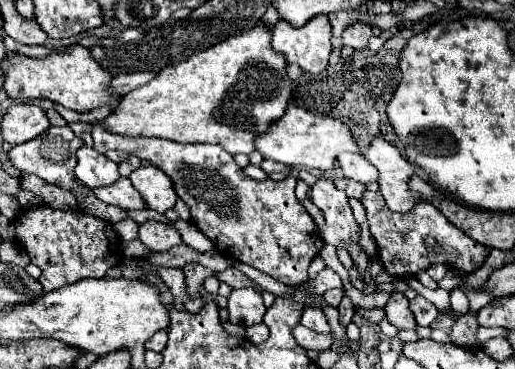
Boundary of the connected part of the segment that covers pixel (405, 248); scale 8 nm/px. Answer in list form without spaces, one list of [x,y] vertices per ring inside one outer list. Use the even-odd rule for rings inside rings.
[[[364,190],[360,202],[366,208],[370,234],[378,246],[378,258],[390,276],[406,278],[406,276],[418,274],[420,270],[426,270],[426,268],[430,268],[430,264],[438,264],[438,262],[448,264],[448,266],[456,268],[458,272],[470,274],[470,272],[478,270],[488,256],[486,248],[482,248],[478,242],[470,240],[462,230],[452,226],[430,202],[420,202],[406,214],[390,212],[380,192]],[[426,236],[430,236],[438,242],[438,246],[440,246],[438,252],[428,250],[428,246],[424,244]]]

